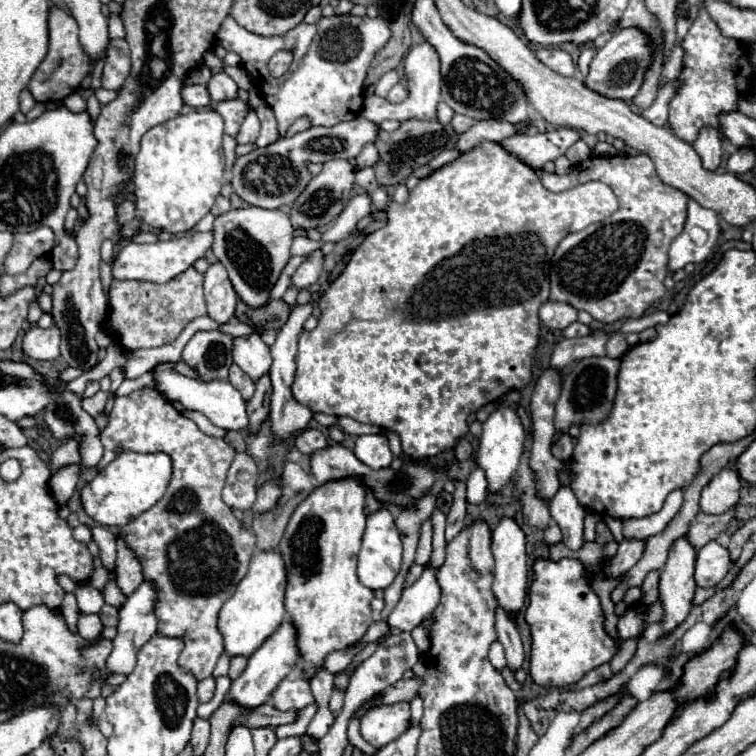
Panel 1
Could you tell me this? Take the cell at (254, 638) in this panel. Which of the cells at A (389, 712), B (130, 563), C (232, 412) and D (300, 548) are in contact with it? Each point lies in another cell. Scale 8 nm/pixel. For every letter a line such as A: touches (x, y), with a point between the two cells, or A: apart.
A: apart
B: apart
C: apart
D: touches (285, 583)

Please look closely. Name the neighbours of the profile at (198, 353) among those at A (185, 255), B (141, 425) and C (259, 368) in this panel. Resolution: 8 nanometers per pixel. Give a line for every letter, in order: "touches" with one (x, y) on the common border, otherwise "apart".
A: apart
B: apart
C: touches (232, 350)

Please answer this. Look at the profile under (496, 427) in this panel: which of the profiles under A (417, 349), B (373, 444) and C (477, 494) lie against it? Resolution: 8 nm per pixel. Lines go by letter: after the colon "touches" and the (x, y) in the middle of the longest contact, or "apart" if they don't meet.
A: touches (508, 392)
B: apart
C: touches (484, 476)

